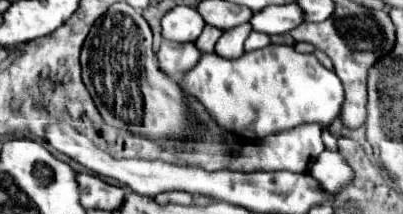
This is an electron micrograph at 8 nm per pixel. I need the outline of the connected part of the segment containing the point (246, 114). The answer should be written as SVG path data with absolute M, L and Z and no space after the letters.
M269 45L243 53L239 59L225 59L217 53L201 55L199 63L181 75L179 87L195 97L219 127L245 139L263 139L299 123L315 121L327 127L339 117L343 101L339 77L325 69L315 55L297 53L287 45Z

